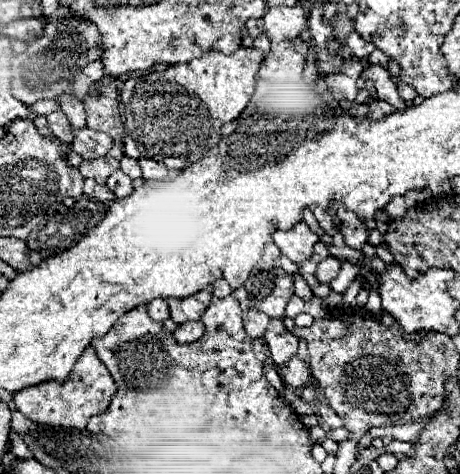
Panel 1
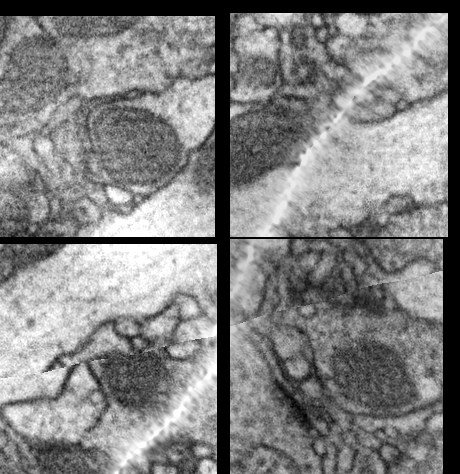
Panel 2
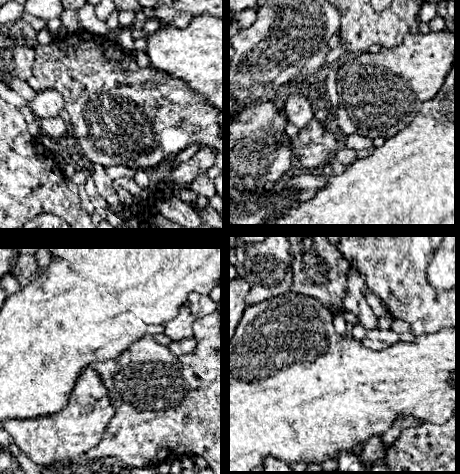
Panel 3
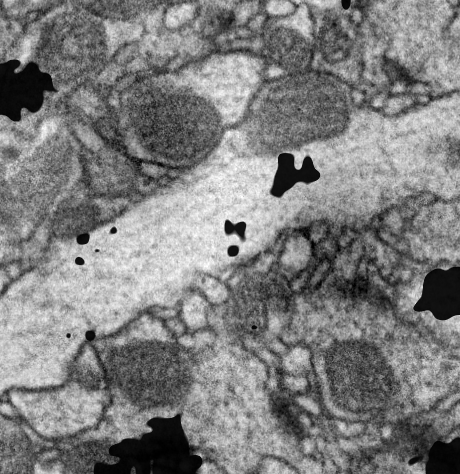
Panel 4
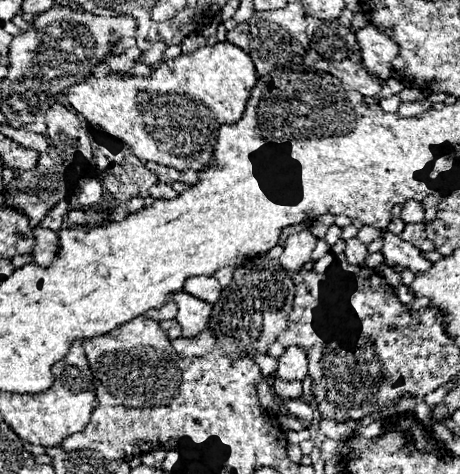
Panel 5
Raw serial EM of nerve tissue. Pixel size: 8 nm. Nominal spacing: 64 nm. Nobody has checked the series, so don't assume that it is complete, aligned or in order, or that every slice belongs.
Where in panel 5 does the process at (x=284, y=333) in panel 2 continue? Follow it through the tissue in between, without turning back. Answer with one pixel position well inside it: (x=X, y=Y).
(x=293, y=365)

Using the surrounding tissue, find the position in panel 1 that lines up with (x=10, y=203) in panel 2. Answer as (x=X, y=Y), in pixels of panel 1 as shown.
(x=44, y=177)

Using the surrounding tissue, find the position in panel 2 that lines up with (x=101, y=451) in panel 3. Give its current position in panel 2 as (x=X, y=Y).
(x=93, y=446)

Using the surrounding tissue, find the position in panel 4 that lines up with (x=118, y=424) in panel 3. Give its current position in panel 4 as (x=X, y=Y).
(x=115, y=408)

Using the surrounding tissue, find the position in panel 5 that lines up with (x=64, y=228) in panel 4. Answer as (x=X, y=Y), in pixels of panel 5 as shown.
(x=72, y=223)

